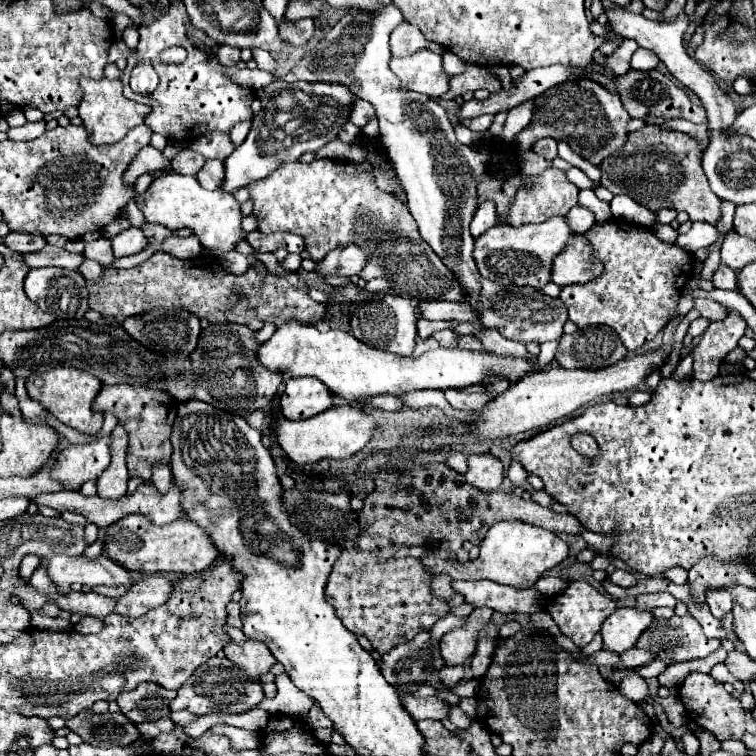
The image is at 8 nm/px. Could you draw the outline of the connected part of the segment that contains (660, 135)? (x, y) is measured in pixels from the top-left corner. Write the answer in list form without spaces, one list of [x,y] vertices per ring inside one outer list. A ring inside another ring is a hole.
[[[645,125],[643,129],[629,133],[627,143],[609,155],[601,165],[601,185],[613,195],[629,195],[635,203],[657,213],[659,209],[687,211],[691,221],[703,221],[717,225],[721,219],[721,199],[709,189],[707,177],[701,169],[701,149],[699,143],[671,129],[661,129],[659,125]]]

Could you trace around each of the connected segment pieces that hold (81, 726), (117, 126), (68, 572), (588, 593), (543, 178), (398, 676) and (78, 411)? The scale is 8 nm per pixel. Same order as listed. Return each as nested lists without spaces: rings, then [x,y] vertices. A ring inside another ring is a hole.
[[[85,709],[73,717],[67,717],[67,727],[81,735],[89,745],[129,745],[139,737],[135,725],[123,713],[93,713]]]
[[[81,77],[81,89],[83,89],[83,99],[79,103],[79,117],[83,119],[83,125],[89,133],[89,141],[93,145],[105,145],[105,143],[117,143],[125,137],[125,133],[133,127],[133,125],[141,125],[145,115],[149,113],[149,105],[141,105],[141,103],[133,103],[129,99],[125,99],[123,95],[123,85],[119,79],[89,79],[89,77]]]
[[[53,555],[49,557],[47,565],[49,579],[59,589],[69,589],[73,583],[81,585],[125,585],[131,583],[133,577],[127,569],[111,561],[107,555],[99,555],[95,559],[89,559],[85,555],[81,557],[65,557],[65,555]]]
[[[571,581],[569,587],[563,593],[545,599],[543,605],[549,611],[549,615],[553,617],[553,621],[557,623],[557,627],[561,629],[561,633],[565,637],[569,637],[575,645],[579,645],[579,649],[585,647],[593,639],[593,635],[601,629],[603,621],[617,609],[617,605],[615,605],[611,595],[599,593],[587,581]]]
[[[551,167],[551,169],[545,169],[539,175],[531,175],[527,179],[527,185],[523,185],[517,191],[517,197],[513,199],[513,205],[509,207],[507,225],[519,227],[519,225],[525,225],[525,223],[543,223],[543,221],[547,221],[549,217],[555,217],[555,215],[567,215],[569,209],[573,205],[577,205],[577,193],[579,193],[579,189],[571,181],[567,181],[567,177],[561,169]]]
[[[431,629],[381,655],[381,673],[391,685],[431,683],[437,679],[441,667],[439,649],[431,645]]]
[[[57,367],[57,369],[49,369],[45,373],[35,373],[27,379],[27,393],[31,399],[39,401],[61,423],[65,423],[85,435],[91,435],[91,437],[97,435],[97,431],[103,425],[103,413],[91,409],[91,403],[101,387],[103,387],[103,383],[97,381],[97,377],[93,377],[89,371],[75,369],[75,367]]]

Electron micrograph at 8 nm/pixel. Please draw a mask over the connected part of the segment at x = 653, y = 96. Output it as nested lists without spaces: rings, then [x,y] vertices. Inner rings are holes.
[[[629,71],[617,77],[617,85],[621,89],[621,101],[633,119],[645,119],[647,123],[657,123],[667,117],[687,117],[693,123],[707,121],[705,109],[693,105],[685,91],[681,91],[673,81],[669,81],[667,75],[659,71]]]

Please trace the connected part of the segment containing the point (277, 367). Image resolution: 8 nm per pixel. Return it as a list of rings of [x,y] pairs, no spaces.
[[[289,319],[277,327],[273,337],[259,347],[259,359],[267,369],[273,371],[289,371],[293,377],[317,377],[333,391],[333,395],[347,401],[361,401],[385,393],[403,395],[417,389],[465,389],[485,383],[485,379],[491,375],[517,381],[537,371],[537,363],[531,363],[529,359],[501,357],[485,351],[465,351],[459,347],[437,347],[419,357],[397,357],[389,351],[361,343],[351,333],[339,329],[329,329],[323,333],[315,329],[315,325],[305,325],[297,319]]]

